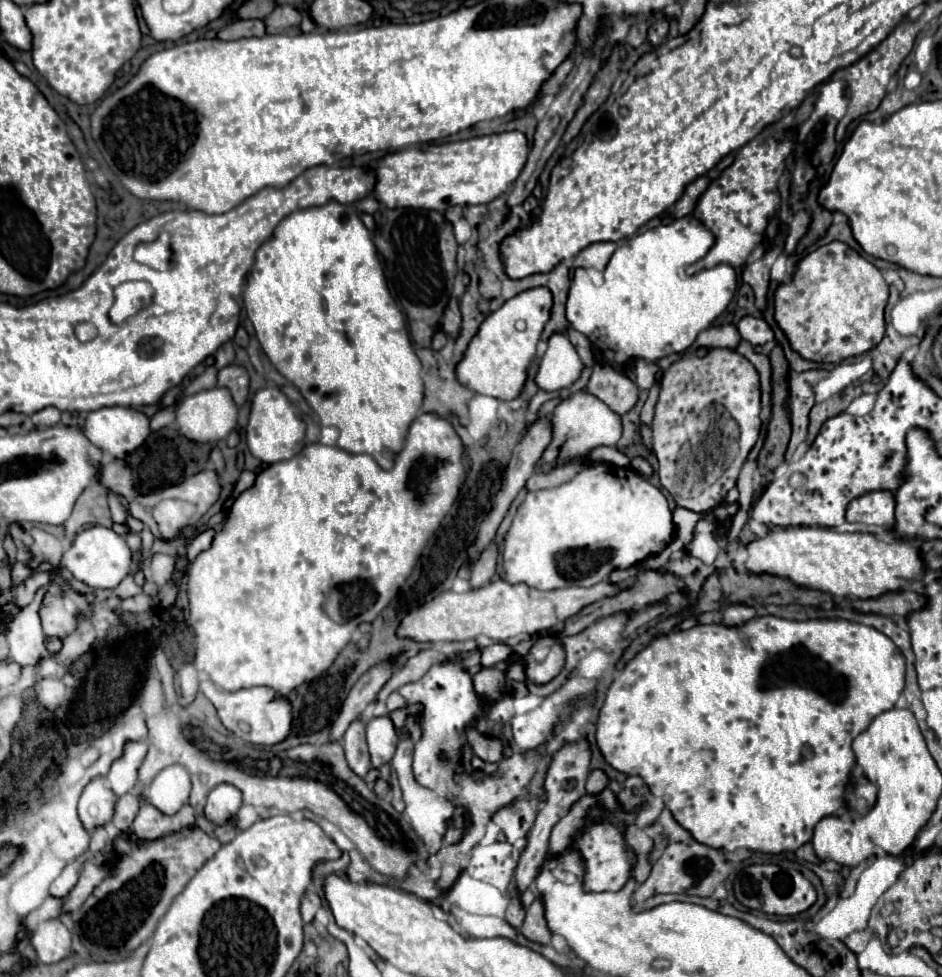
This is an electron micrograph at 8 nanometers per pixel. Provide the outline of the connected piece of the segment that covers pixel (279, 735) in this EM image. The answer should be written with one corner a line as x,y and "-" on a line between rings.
206,680
200,684
200,690
216,706
222,724
236,738
240,738
244,742
272,746
272,744
278,744
280,740
284,740
284,736
288,736
288,732
290,732
290,726
292,726
290,704
286,698
276,698
276,692
272,692
272,688
256,686
256,688
244,688
238,692
224,692

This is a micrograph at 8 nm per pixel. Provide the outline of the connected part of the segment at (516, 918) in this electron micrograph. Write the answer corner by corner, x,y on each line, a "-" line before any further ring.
512,888
512,890
510,890
510,904
508,904
508,910
506,910
506,922
508,922
512,928
520,928
522,922
524,922
524,914
526,914
526,910
522,908
520,898
516,896
516,890

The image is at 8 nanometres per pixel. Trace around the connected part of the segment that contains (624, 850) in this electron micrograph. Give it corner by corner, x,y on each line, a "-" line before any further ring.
592,822
578,832
578,836
574,838
574,844
578,846
578,850
584,858
584,866
586,866
584,888
586,890
590,890
590,892
606,892
606,890
616,892
626,884
630,870
634,866
634,854
626,846
624,836
616,826
606,824
606,822

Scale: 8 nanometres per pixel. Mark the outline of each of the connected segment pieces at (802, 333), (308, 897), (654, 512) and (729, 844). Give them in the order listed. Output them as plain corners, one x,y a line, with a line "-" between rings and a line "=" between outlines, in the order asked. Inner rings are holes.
830,242
804,256
796,266
792,282
780,284
776,288
774,320
786,334
790,348
798,352
804,360
830,364
850,356
864,354
882,340
886,300
888,300
888,284
882,272
844,242
=
308,890
308,892
304,894
304,898
302,898
302,904
300,904
300,914
302,914
302,920
304,920
304,922
310,922
310,920
314,918
314,914
318,912
320,904
322,904
320,896
=
594,462
594,464
588,464
584,468
584,472
580,472
572,482
566,482
562,486
556,486
556,488
548,488
548,490
536,490
536,492
528,492
524,502
520,504
516,516
514,516
514,522
504,538
504,548
502,548
502,560
504,560
504,572
506,572
506,580
510,584
518,584
518,582
524,582
532,588
538,588
538,590
554,590
554,588
566,588
566,586
592,586
592,584
598,584
602,580
608,580
610,572
614,568
630,568
632,564
648,558
650,554
656,554
660,552
670,540
672,540
672,530
674,530
674,522
672,522
672,512
668,508
668,502
664,498
664,494
652,486
644,476
640,476
638,472
634,472
632,468
620,468
620,466
614,466
614,464
608,464
608,462
-
592,556
600,556
602,562
596,562
594,566
588,566
588,560
=
762,616
762,618
752,618
750,622
746,622
744,626
736,626
736,628
724,628
722,624
710,624
710,626
694,626
690,630
680,630
680,632
670,632
666,636
658,636
654,638
642,652
638,652
620,672
620,676
612,682
612,686
608,688
604,706
600,708
600,716
598,716
598,724
596,724
596,738
598,738
598,748
602,752
602,756
606,758
606,762
616,768
618,772
624,772
628,776
640,776
646,786
650,788
650,792
654,796
664,798
664,806
668,806
668,810
672,812
674,820
686,828
700,844
712,846
712,848
724,848
724,850
738,850
738,848
748,848
748,850
760,850
760,852
770,852
770,854
780,854
784,850
798,850
802,844
806,844
812,838
814,826
824,818
824,816
840,816
844,814
844,788
848,784
848,772
850,768
854,768
854,756
852,756
852,740
862,734
876,716
880,716
886,710
892,710
902,688
904,688
904,656
902,652
896,648
896,644
892,640
888,640
888,636
884,636
882,632
878,632
876,628
864,626
864,624
856,624
856,622
846,622
846,620
806,620
806,622
796,622
796,620
784,620
784,618
776,618
776,616
-
744,632
748,638
748,646
740,640
740,634

